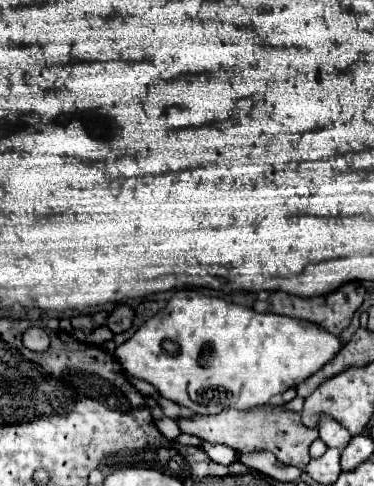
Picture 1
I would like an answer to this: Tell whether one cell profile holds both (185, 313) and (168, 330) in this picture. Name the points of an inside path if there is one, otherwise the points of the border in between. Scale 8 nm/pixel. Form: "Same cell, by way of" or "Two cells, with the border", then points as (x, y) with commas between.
Same cell, by way of (177, 323)

